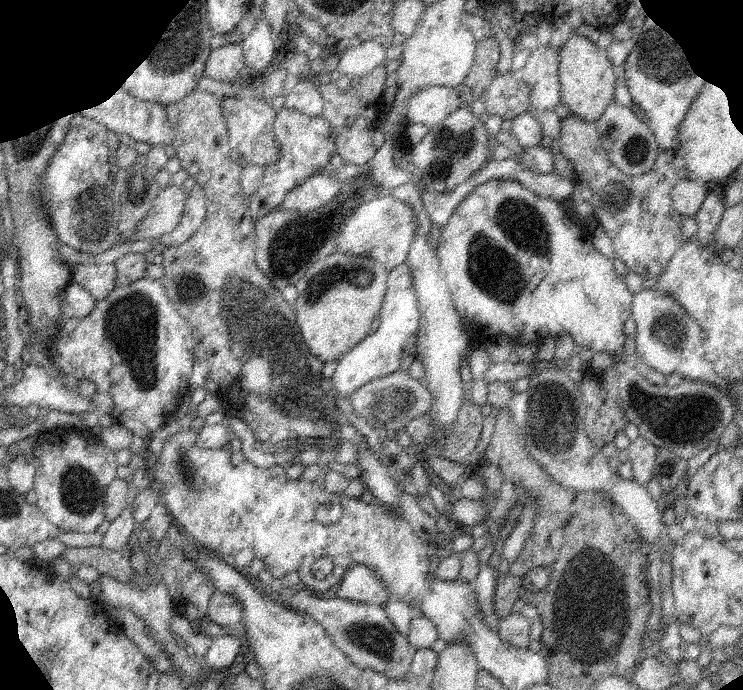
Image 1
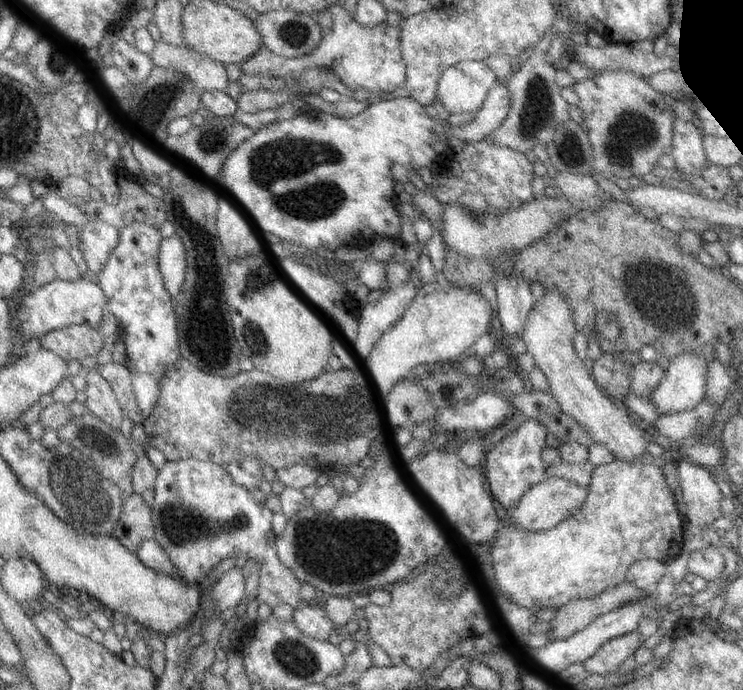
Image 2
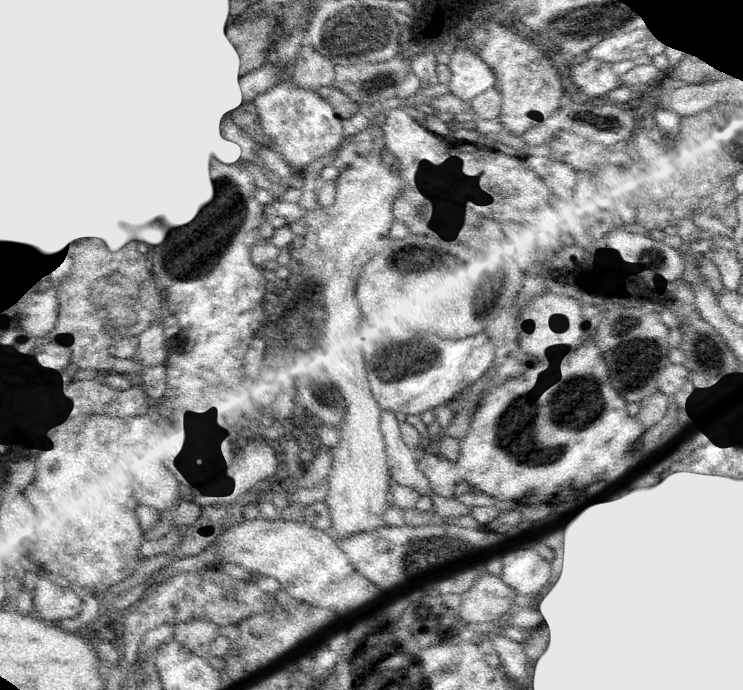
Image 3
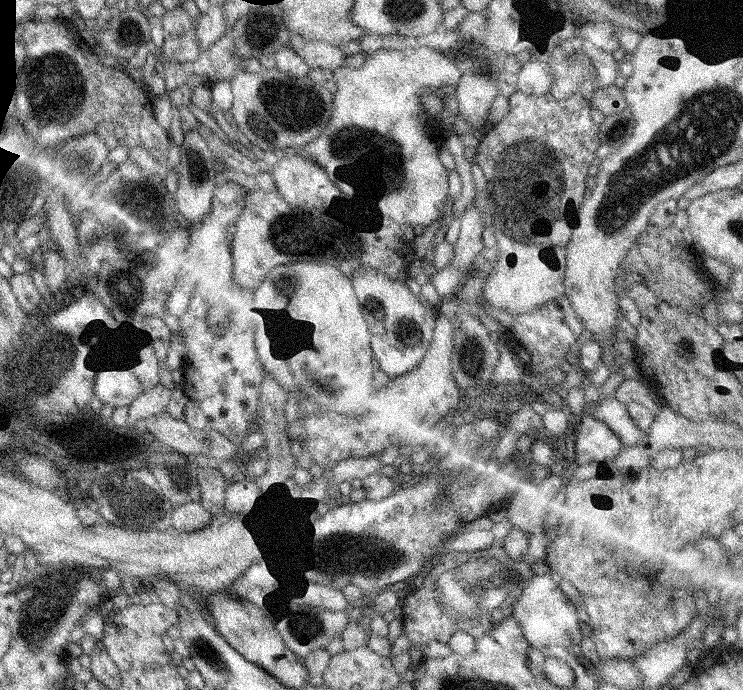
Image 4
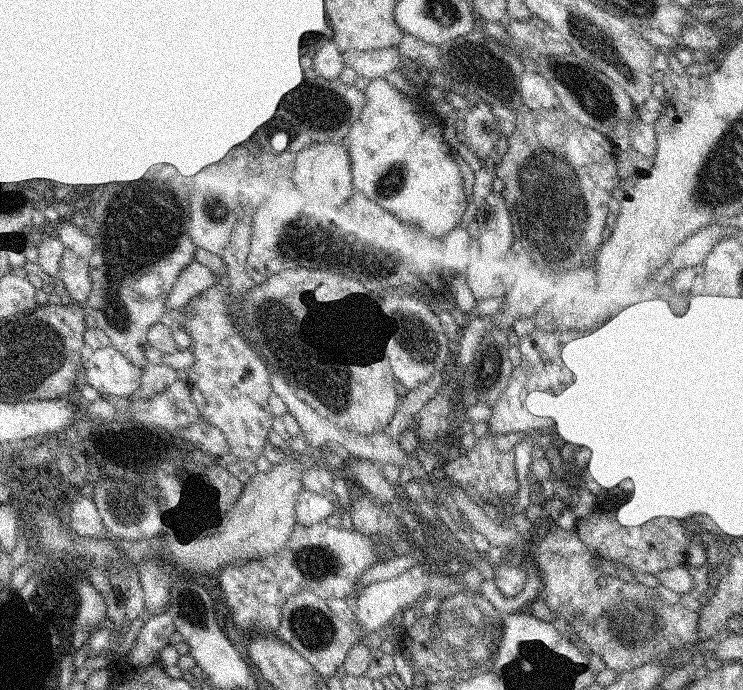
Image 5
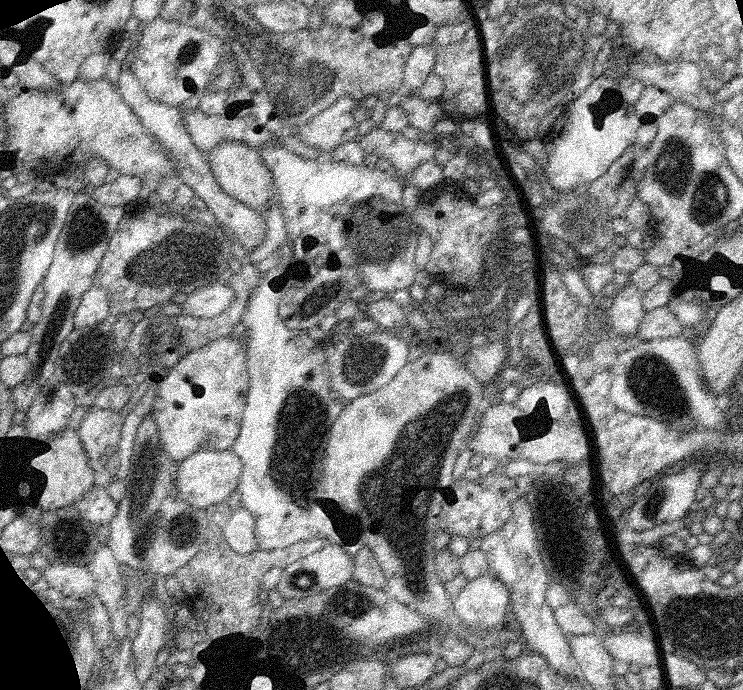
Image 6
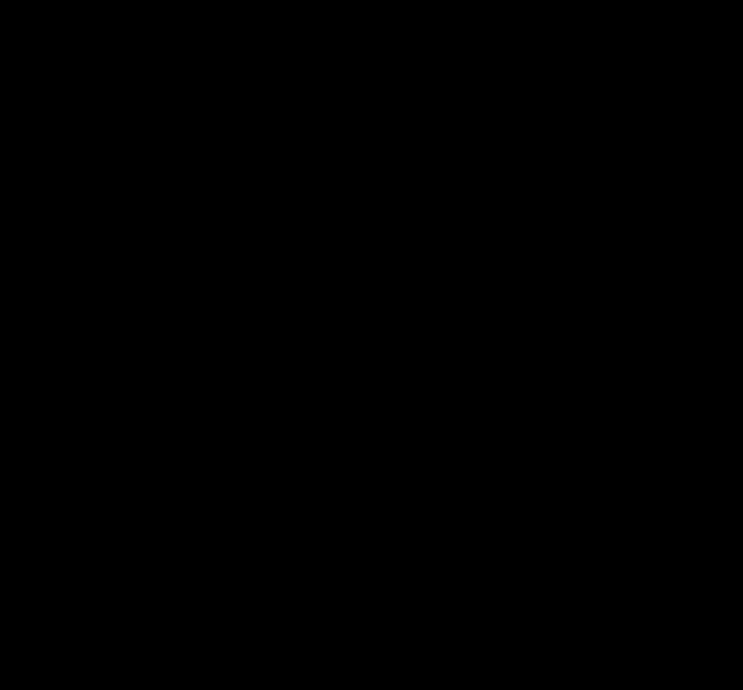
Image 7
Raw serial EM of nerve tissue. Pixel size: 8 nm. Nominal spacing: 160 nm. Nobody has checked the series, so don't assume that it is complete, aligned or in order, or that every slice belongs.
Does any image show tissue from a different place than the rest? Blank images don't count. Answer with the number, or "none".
none

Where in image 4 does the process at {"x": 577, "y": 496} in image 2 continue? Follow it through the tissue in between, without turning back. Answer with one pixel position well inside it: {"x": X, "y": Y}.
{"x": 669, "y": 431}

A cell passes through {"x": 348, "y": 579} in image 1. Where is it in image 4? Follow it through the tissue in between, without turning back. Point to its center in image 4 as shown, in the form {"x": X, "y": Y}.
{"x": 594, "y": 443}

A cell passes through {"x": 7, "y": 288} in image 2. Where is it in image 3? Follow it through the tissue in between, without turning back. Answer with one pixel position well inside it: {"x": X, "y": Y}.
{"x": 594, "y": 77}

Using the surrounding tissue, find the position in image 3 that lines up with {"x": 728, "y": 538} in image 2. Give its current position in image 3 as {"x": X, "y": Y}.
{"x": 10, "y": 605}

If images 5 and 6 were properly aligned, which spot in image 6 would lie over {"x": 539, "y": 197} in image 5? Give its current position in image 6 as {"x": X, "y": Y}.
{"x": 188, "y": 268}

